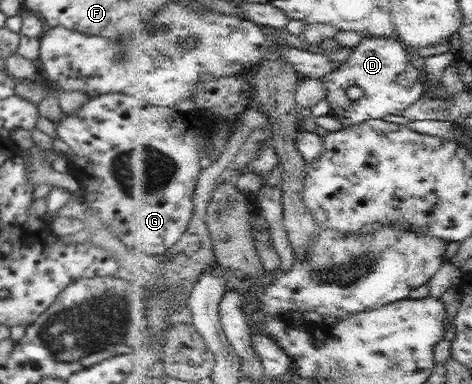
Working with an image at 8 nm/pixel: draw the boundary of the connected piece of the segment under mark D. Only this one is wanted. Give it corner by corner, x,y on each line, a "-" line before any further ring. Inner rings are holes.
365,37
339,69
320,80
329,89
333,106
331,114
343,121
346,128
386,115
402,115
414,103
428,96
422,71
416,68
407,48
397,38
-
354,86
364,91
364,96
356,101
348,95
348,89

